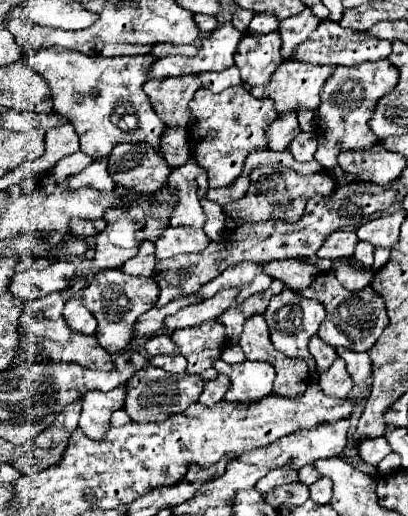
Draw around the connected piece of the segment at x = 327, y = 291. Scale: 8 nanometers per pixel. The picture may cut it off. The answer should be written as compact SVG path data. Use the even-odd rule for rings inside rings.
M333 270L321 272L317 276L317 280L307 290L303 290L301 294L305 298L319 300L325 306L327 320L321 324L317 334L333 348L343 346L343 348L349 348L353 352L367 352L373 348L375 340L381 336L381 332L385 330L385 326L389 322L389 318L385 314L385 302L371 286L367 286L359 292L351 292L339 284Z

